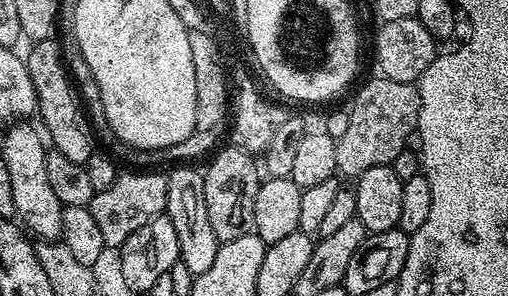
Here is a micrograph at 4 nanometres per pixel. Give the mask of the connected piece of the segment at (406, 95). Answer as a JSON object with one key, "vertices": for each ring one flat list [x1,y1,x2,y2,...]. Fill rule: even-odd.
{"vertices":[[375,76,352,98,352,106,348,110,346,132,336,139,336,169,349,180,361,178,370,168,391,166,394,156,402,152,408,145,410,132,416,129,416,121,422,112,422,94,413,83,390,80,383,76]]}

